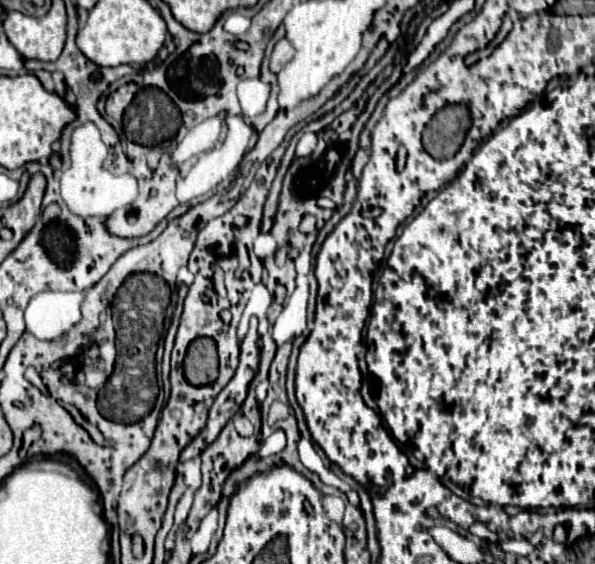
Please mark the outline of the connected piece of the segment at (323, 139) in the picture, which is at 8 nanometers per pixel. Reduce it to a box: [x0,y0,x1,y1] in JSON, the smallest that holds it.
[270,119,360,249]

